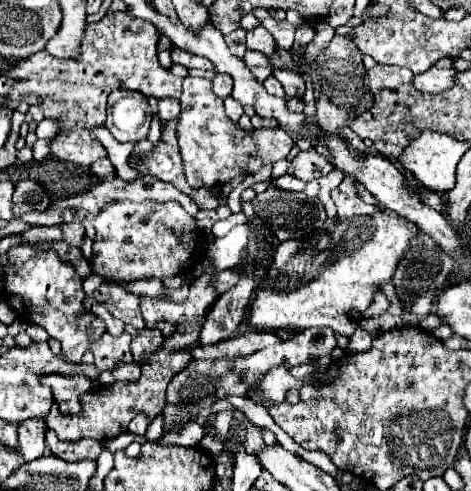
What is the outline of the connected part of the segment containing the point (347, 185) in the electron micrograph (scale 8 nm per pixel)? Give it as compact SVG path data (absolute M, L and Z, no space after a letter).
M346 177L340 187L332 191L332 201L338 207L338 217L348 219L354 215L374 215L378 211L378 205L368 205L360 199L356 189L356 179Z

